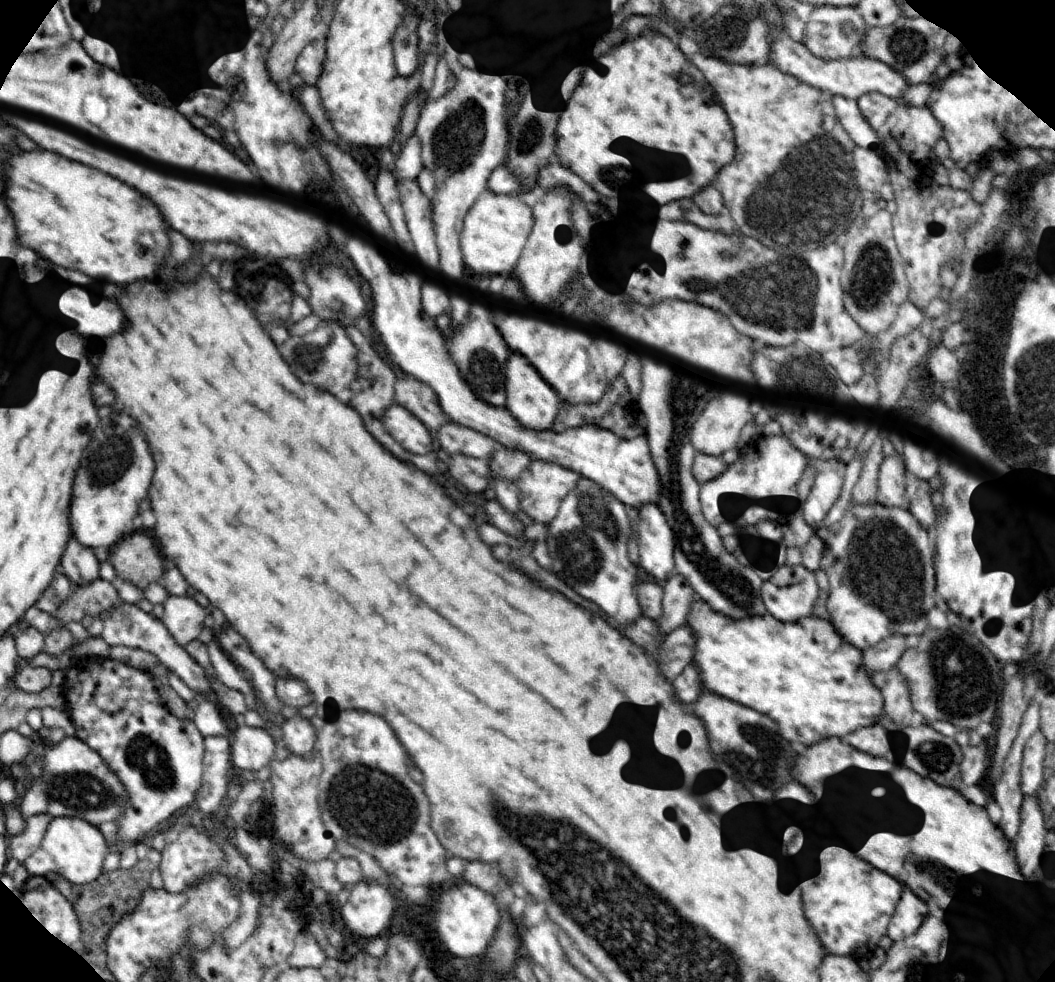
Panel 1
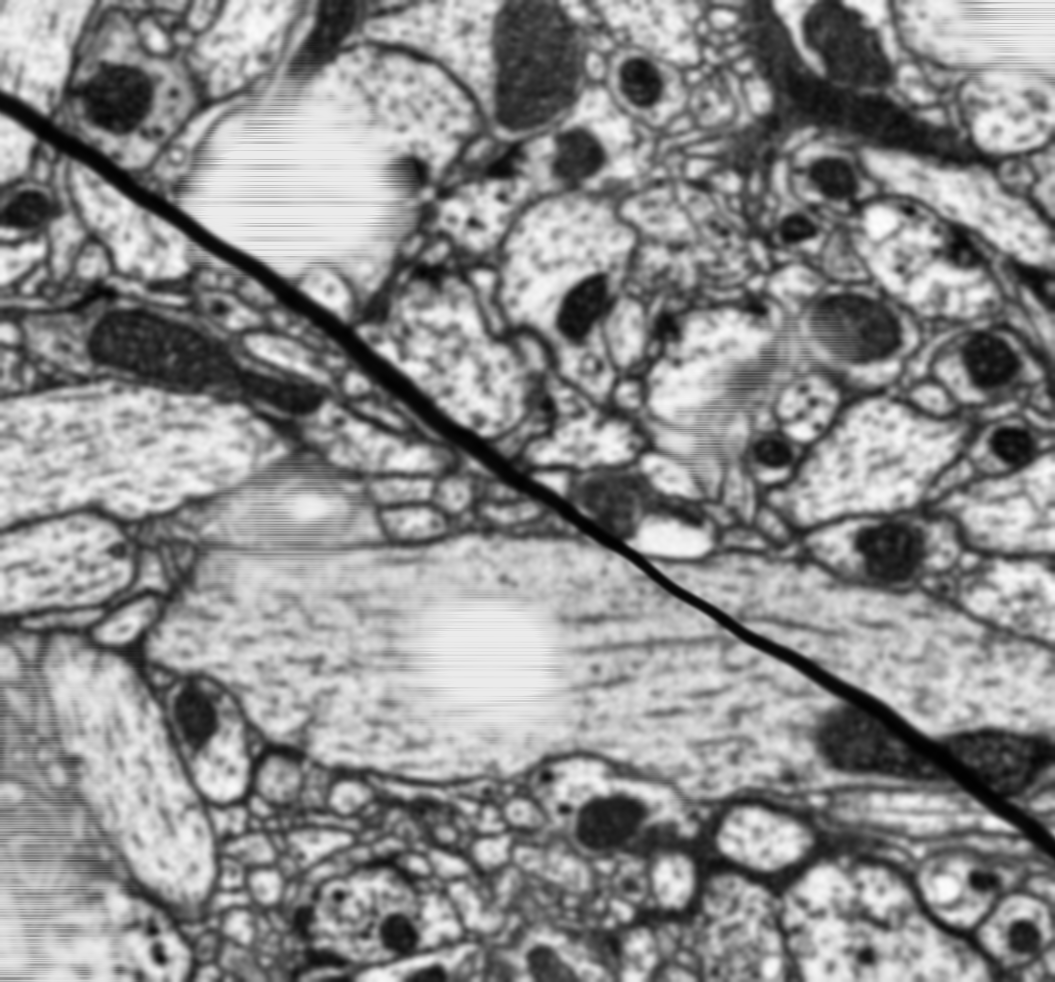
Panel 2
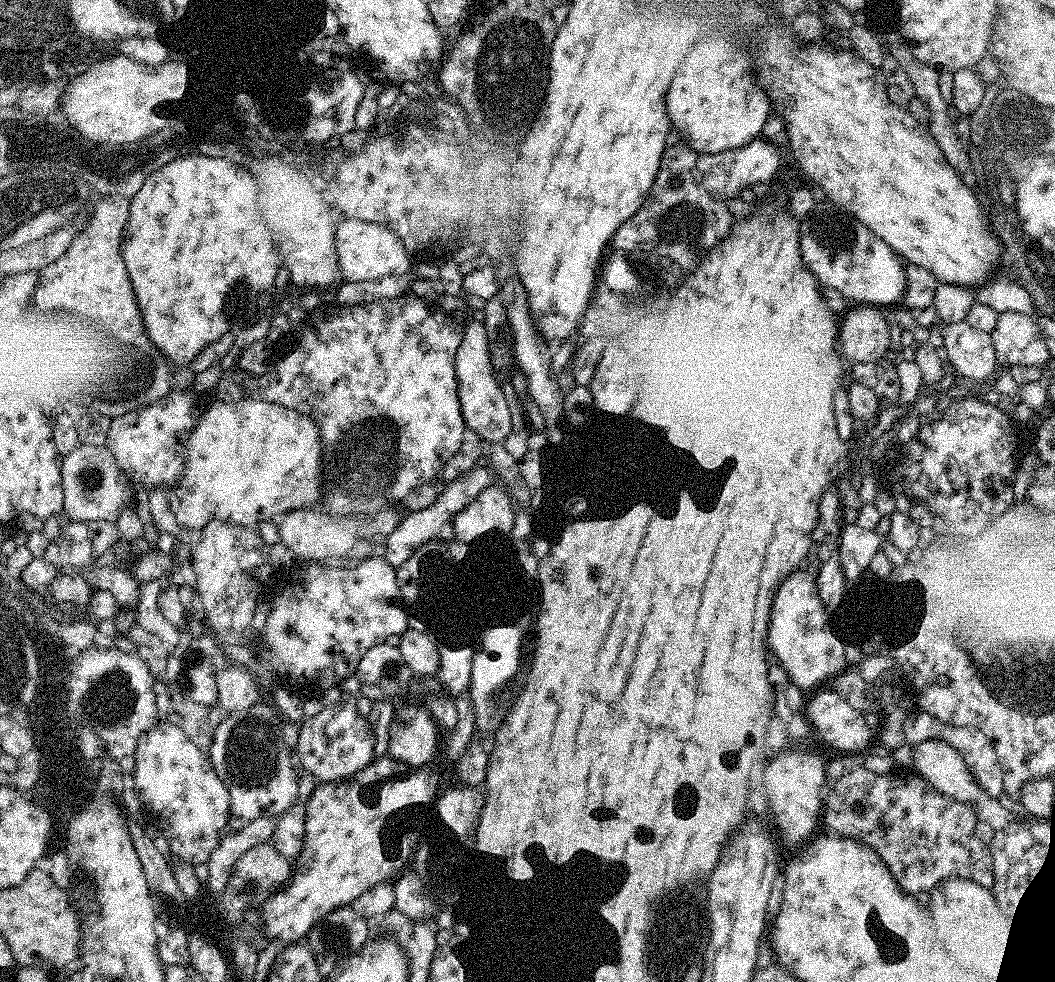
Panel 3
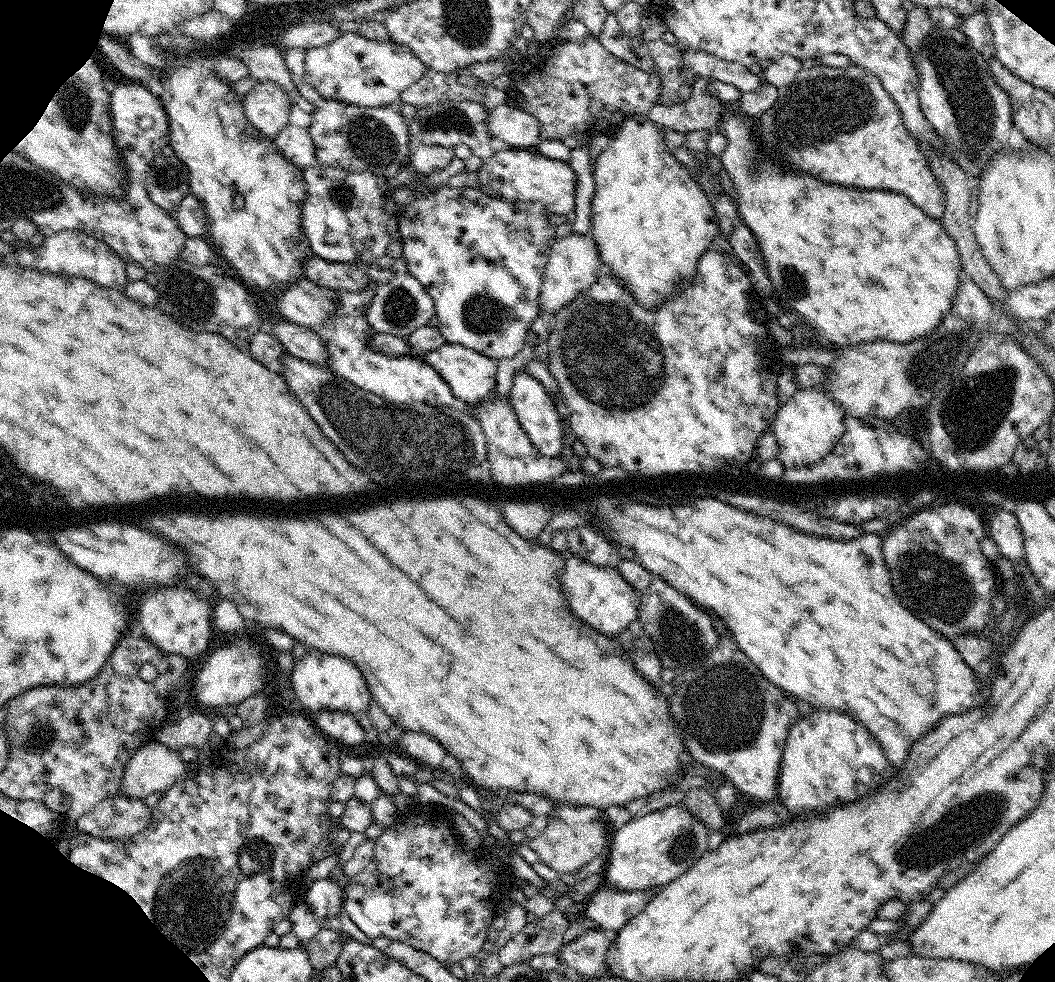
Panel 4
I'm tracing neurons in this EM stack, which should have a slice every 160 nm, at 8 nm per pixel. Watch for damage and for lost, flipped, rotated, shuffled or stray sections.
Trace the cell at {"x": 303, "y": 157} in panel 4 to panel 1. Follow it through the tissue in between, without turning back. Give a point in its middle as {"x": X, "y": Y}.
{"x": 898, "y": 709}

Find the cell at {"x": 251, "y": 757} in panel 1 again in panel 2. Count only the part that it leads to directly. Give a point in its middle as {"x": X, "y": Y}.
{"x": 489, "y": 853}

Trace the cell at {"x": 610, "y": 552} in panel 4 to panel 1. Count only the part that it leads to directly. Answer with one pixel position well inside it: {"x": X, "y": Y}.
{"x": 453, "y": 439}

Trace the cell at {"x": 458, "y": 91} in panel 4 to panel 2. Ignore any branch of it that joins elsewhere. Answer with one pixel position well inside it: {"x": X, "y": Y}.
{"x": 840, "y": 263}

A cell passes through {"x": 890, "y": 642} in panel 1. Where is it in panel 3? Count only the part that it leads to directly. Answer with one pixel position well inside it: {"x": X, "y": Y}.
{"x": 222, "y": 861}

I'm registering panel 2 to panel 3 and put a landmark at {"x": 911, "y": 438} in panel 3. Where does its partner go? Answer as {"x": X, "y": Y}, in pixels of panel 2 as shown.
{"x": 362, "y": 837}

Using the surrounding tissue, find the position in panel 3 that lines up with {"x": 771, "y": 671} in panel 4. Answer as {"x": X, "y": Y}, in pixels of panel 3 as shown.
{"x": 631, "y": 195}

